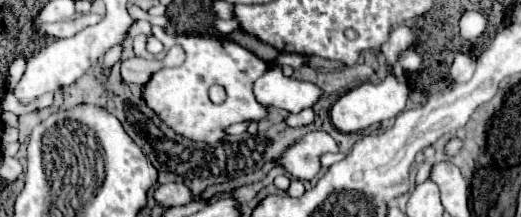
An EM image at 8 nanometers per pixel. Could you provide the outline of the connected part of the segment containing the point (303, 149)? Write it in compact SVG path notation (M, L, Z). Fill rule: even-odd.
M312 131L294 145L286 147L282 155L276 157L276 165L298 181L312 181L320 171L318 157L328 151L334 151L332 137L322 131Z

